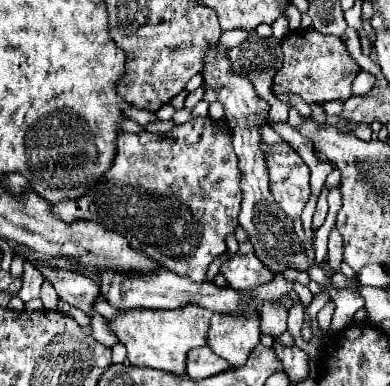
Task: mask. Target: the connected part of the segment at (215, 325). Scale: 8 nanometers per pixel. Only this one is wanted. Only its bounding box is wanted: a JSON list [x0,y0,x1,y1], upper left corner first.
[207,312,259,368]

